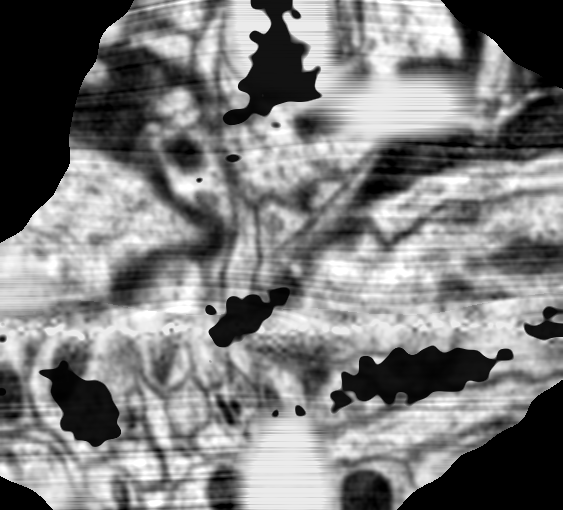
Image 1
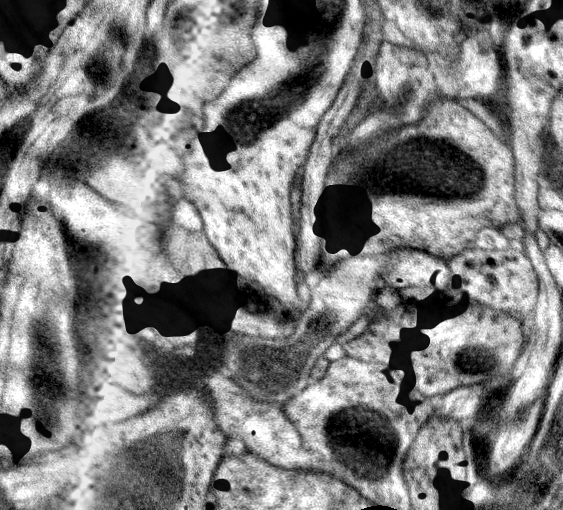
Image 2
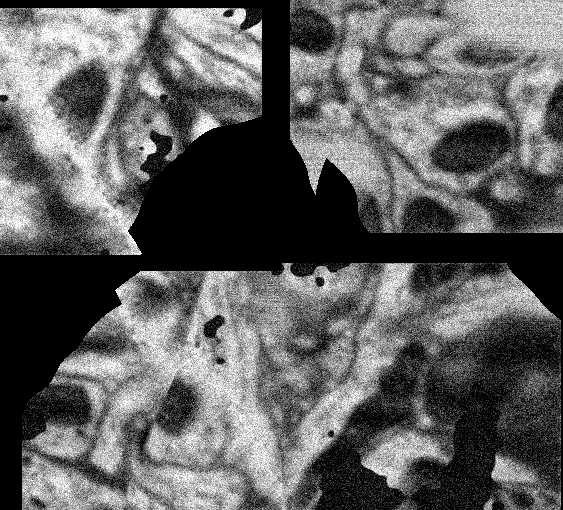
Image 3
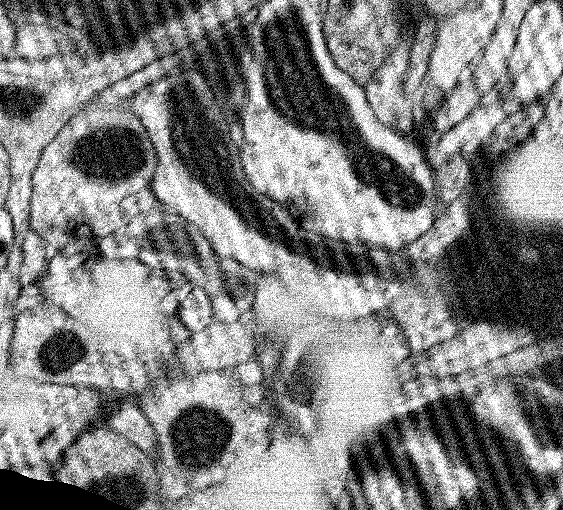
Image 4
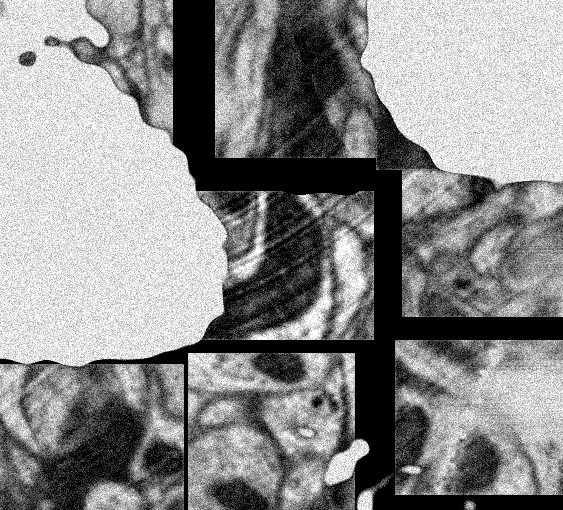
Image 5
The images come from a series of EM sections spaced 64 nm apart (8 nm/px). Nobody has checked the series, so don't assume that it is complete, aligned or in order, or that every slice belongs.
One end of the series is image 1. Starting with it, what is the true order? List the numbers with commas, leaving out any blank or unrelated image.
1, 3, 4, 5, 2

